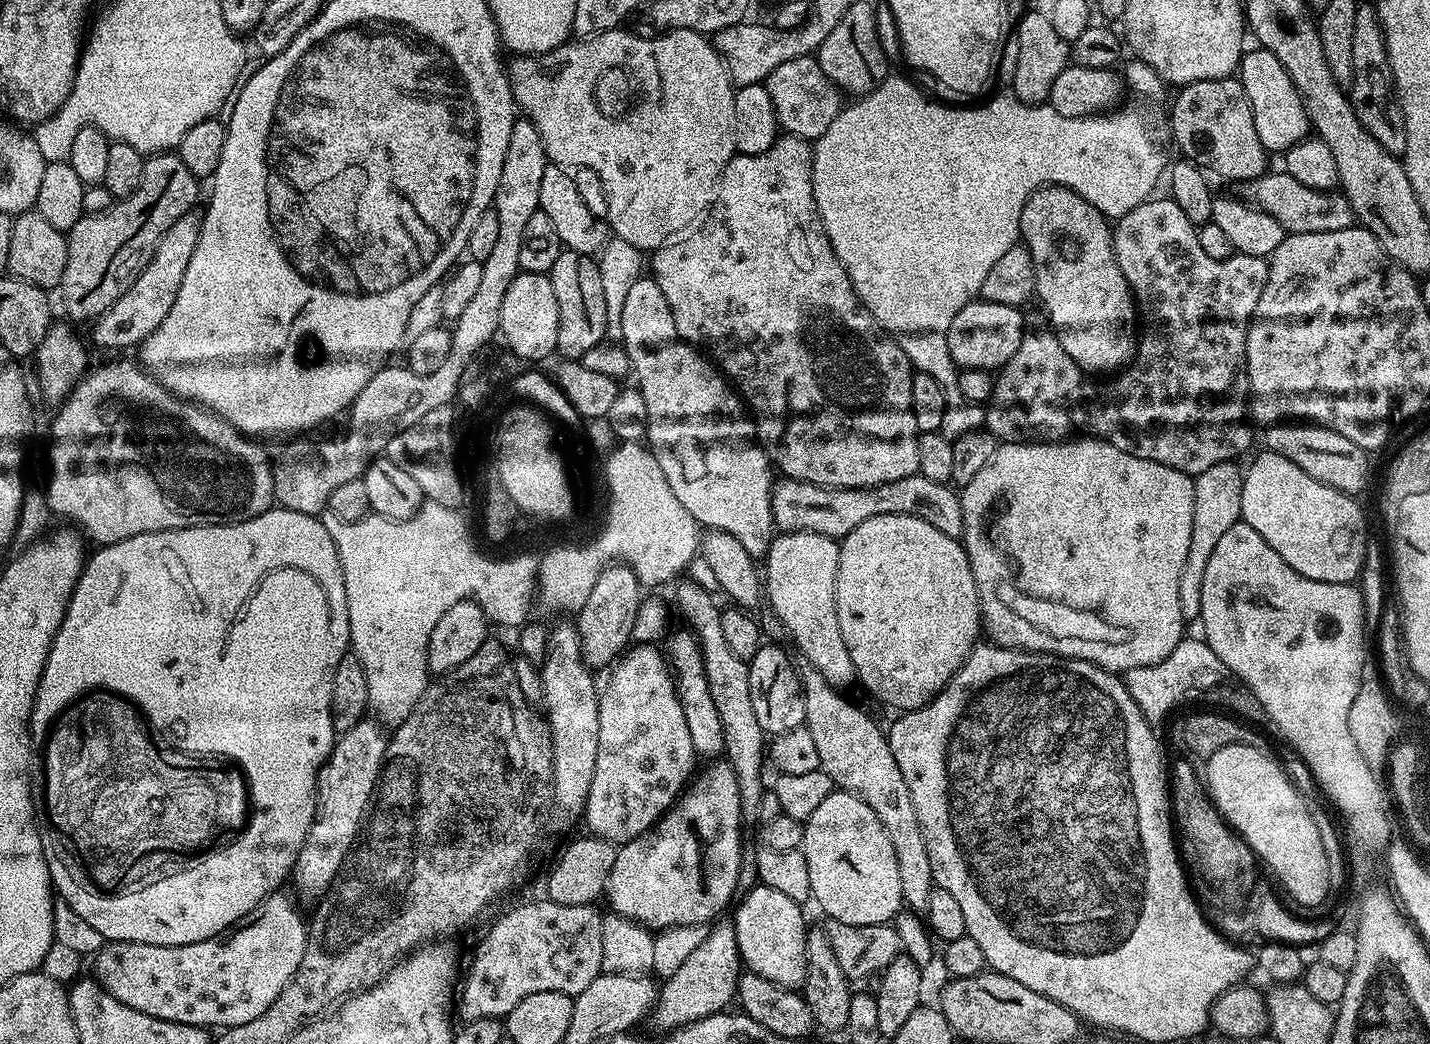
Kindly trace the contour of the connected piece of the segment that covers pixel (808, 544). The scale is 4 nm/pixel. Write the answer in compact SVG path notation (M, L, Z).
M781 531L769 546L762 564L762 580L766 585L766 604L772 607L780 624L800 647L803 659L816 668L834 686L856 680L854 662L842 642L836 609L839 543L833 537L817 532Z

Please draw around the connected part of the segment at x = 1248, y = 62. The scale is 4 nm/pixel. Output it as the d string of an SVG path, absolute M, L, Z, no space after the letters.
M1259 46L1249 47L1240 58L1238 79L1249 100L1254 127L1266 153L1283 154L1309 135L1310 125L1302 98L1290 74L1286 74L1286 66L1282 66L1282 62L1278 62L1270 50Z

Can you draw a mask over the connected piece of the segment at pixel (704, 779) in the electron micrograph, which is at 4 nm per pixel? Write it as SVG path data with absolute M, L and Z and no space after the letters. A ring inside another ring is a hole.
M720 762L709 763L712 764L709 768L701 767L695 773L676 803L656 821L651 830L617 847L614 870L610 870L606 889L606 900L612 903L611 911L615 915L630 918L652 930L663 930L677 925L707 925L719 917L716 915L728 903L733 903L732 894L740 880L742 809L734 770L727 762L716 763Z

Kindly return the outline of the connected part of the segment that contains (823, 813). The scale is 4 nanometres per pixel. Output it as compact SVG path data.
M832 791L804 824L802 851L806 866L810 866L811 899L820 903L828 920L854 926L895 921L896 911L904 904L902 882L898 878L898 858L894 854L894 846L890 846L890 834L886 834L882 822L878 822L878 814L874 814L874 810L870 810L862 798L852 792Z

